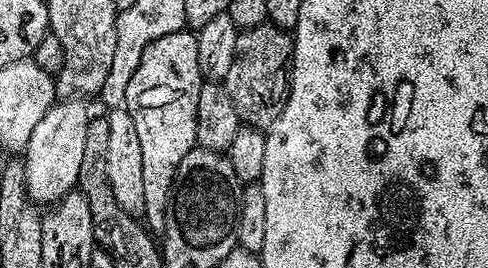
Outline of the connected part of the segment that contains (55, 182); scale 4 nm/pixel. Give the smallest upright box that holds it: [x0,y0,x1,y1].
[24,99,92,203]

